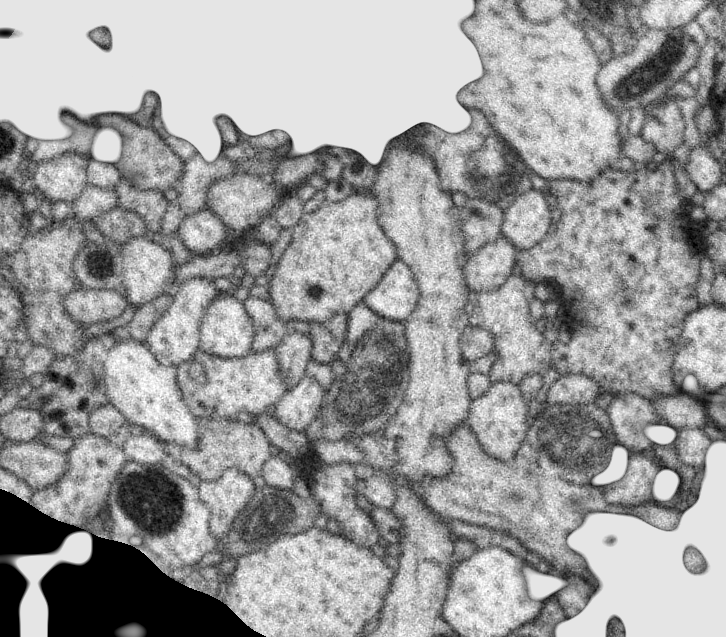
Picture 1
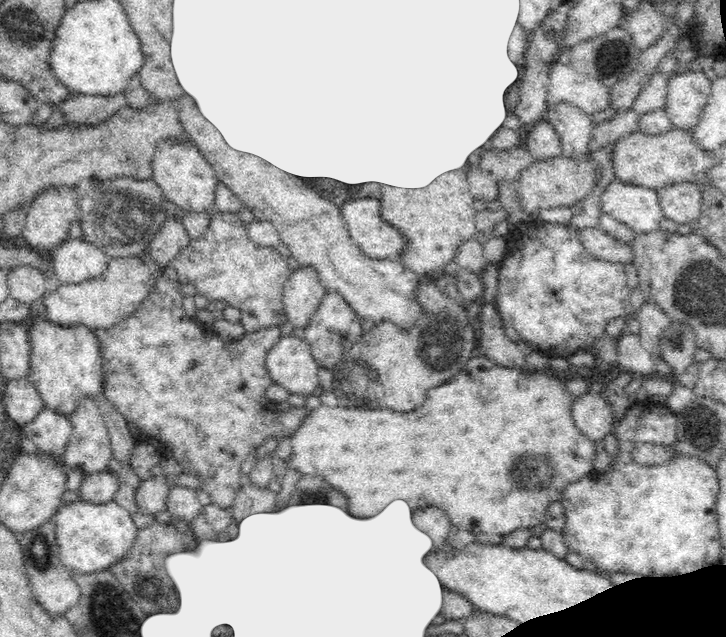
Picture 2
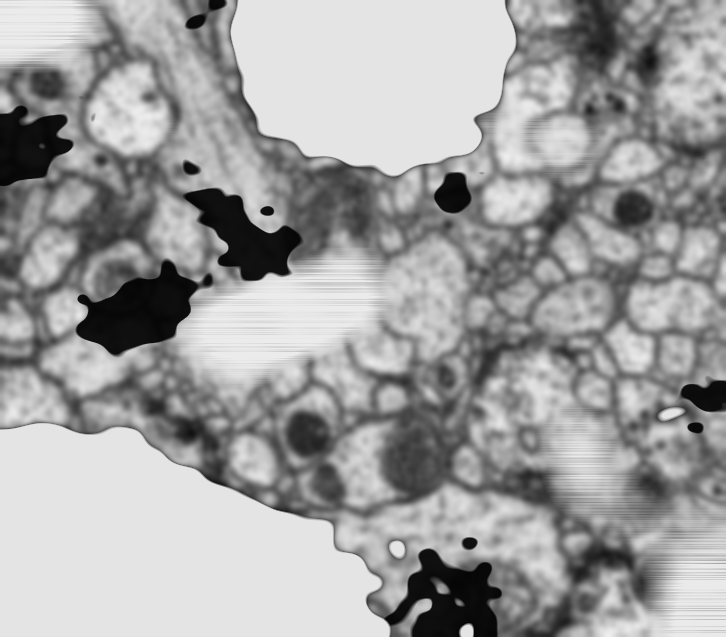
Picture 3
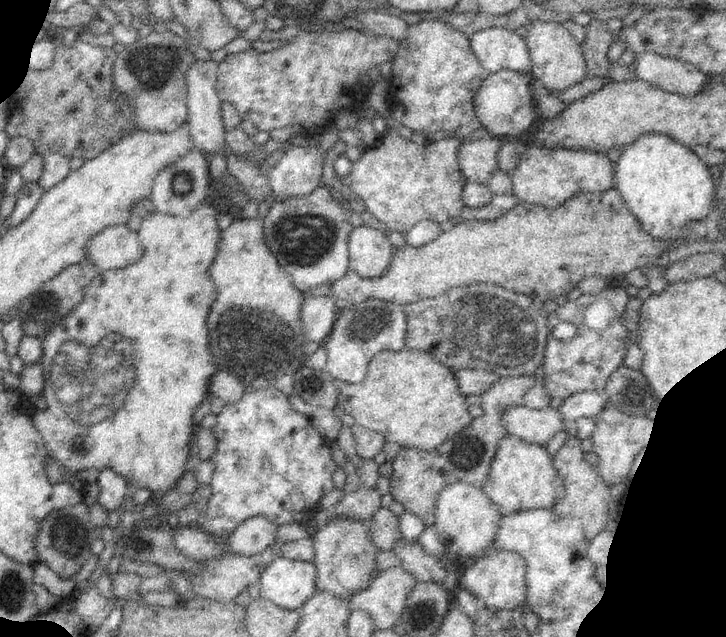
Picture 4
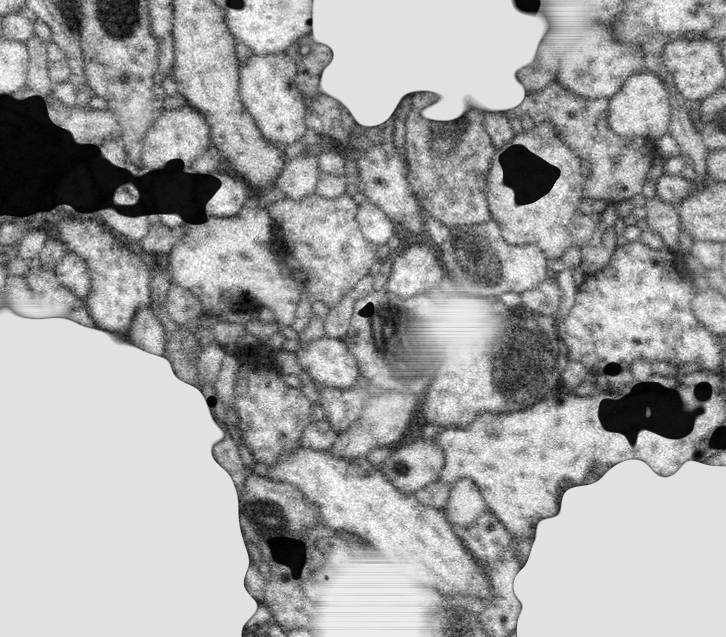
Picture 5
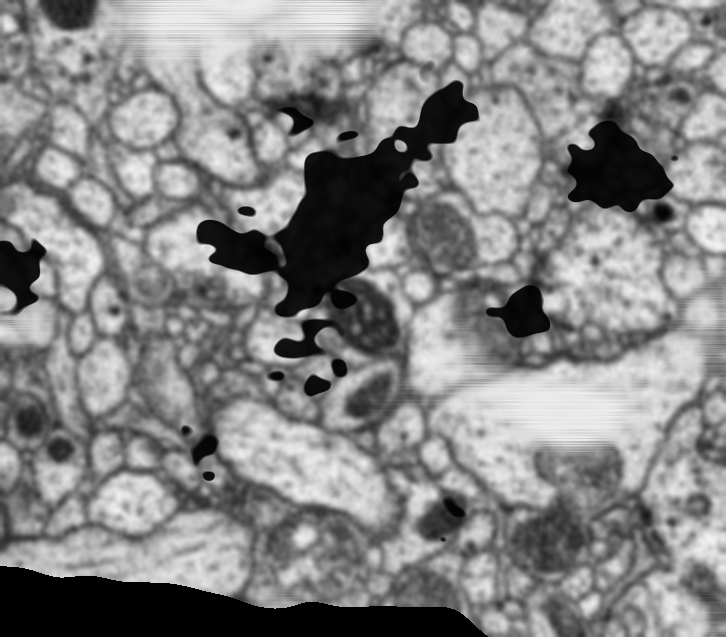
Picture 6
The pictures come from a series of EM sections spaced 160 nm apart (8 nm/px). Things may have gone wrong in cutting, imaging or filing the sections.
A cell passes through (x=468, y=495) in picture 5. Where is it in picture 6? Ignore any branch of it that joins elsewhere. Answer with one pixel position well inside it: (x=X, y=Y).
(x=434, y=451)

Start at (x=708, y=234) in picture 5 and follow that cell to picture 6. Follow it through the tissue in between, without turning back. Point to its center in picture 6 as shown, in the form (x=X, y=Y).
(x=697, y=174)

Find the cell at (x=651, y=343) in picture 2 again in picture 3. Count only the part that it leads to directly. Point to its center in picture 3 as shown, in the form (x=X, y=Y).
(x=625, y=459)

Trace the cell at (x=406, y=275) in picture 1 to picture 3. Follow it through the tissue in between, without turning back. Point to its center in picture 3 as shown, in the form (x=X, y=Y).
(x=375, y=350)

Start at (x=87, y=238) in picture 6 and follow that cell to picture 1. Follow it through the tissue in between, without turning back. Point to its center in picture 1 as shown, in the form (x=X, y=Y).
(x=713, y=338)

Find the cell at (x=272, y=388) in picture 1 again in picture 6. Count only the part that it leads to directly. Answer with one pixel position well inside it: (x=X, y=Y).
(x=575, y=16)

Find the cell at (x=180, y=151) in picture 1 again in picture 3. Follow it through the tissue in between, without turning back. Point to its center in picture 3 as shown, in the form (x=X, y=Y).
(x=634, y=352)

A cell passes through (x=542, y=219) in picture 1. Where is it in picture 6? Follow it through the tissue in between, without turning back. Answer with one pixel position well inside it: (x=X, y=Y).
(x=271, y=339)

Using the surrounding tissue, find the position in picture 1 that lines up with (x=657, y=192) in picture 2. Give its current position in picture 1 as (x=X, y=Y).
(x=139, y=126)

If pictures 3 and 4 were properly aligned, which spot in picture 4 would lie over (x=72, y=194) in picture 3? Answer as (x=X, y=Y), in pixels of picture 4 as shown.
(x=595, y=84)

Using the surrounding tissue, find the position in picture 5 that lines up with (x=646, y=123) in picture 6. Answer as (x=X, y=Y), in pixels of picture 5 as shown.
(x=689, y=152)

